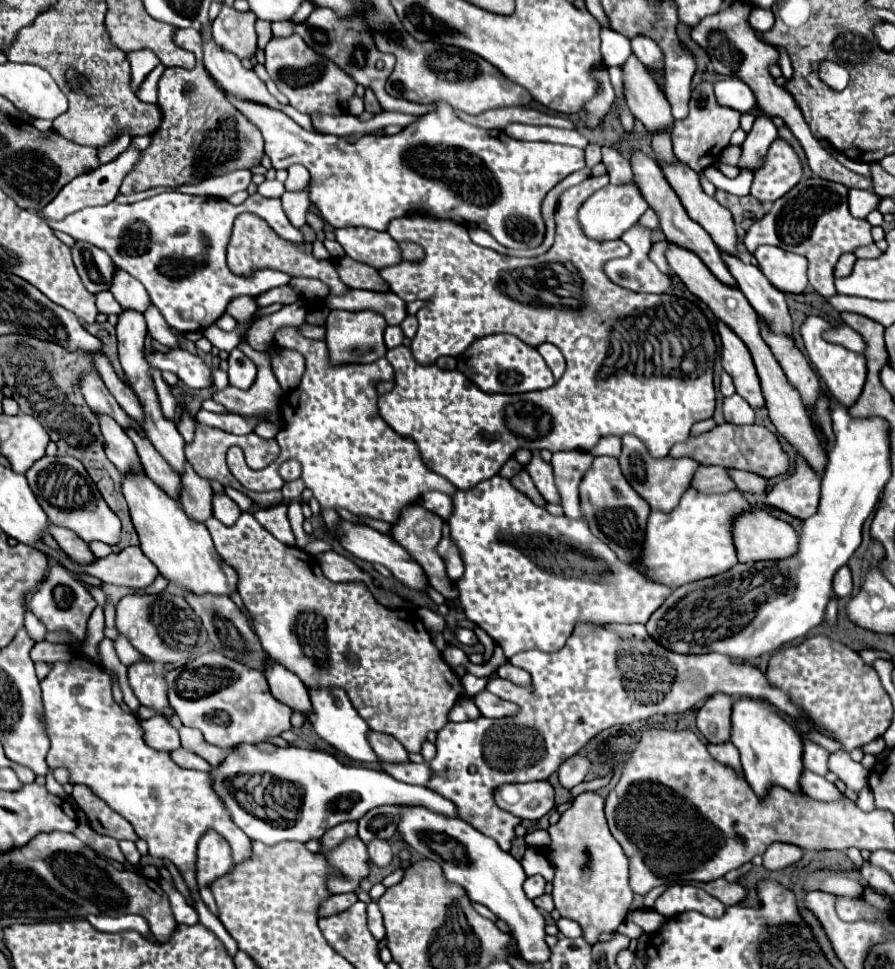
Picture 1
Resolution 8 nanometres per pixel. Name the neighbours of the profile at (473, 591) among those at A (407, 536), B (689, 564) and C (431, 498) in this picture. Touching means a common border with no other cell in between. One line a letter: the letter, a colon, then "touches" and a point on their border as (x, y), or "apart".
A: touches (457, 589)
B: touches (655, 582)
C: touches (453, 509)

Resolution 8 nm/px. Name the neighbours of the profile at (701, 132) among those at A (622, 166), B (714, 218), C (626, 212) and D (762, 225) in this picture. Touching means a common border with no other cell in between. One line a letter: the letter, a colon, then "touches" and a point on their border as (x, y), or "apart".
A: apart
B: touches (688, 166)
C: apart
D: apart

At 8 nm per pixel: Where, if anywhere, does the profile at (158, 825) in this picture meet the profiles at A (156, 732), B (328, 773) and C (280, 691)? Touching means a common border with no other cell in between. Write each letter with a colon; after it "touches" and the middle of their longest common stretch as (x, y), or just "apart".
A: touches (146, 742)
B: touches (226, 809)
C: apart

